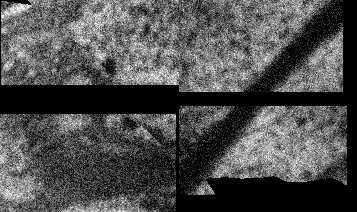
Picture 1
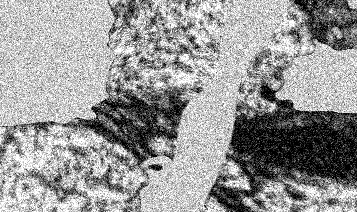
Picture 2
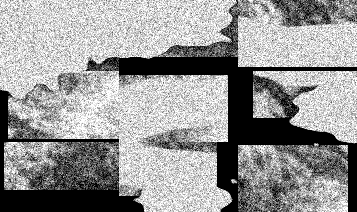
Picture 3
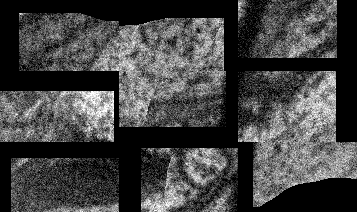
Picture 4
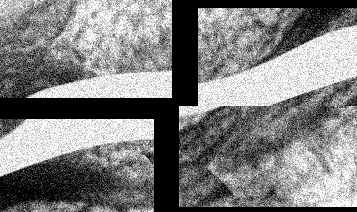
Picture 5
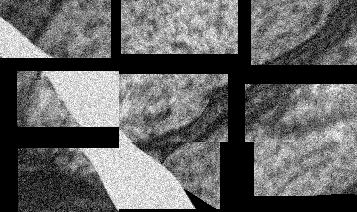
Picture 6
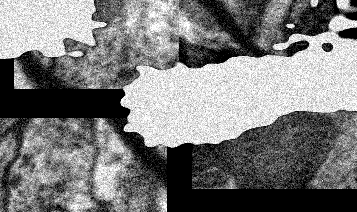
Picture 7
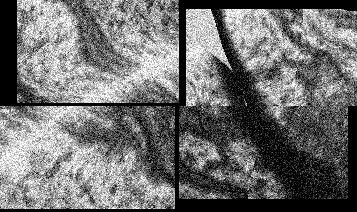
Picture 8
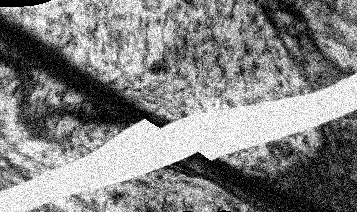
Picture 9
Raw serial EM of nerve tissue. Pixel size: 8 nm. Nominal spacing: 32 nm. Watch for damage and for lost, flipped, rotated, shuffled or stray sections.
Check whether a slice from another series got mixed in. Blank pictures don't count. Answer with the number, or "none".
7

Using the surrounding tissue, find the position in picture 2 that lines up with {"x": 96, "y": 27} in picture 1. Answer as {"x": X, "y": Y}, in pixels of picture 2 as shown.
{"x": 286, "y": 53}

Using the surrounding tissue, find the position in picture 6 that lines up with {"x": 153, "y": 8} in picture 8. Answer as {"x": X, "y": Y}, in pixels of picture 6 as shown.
{"x": 213, "y": 31}

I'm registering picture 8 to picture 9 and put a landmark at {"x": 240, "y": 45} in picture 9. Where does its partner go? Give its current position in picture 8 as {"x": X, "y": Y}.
{"x": 252, "y": 58}

